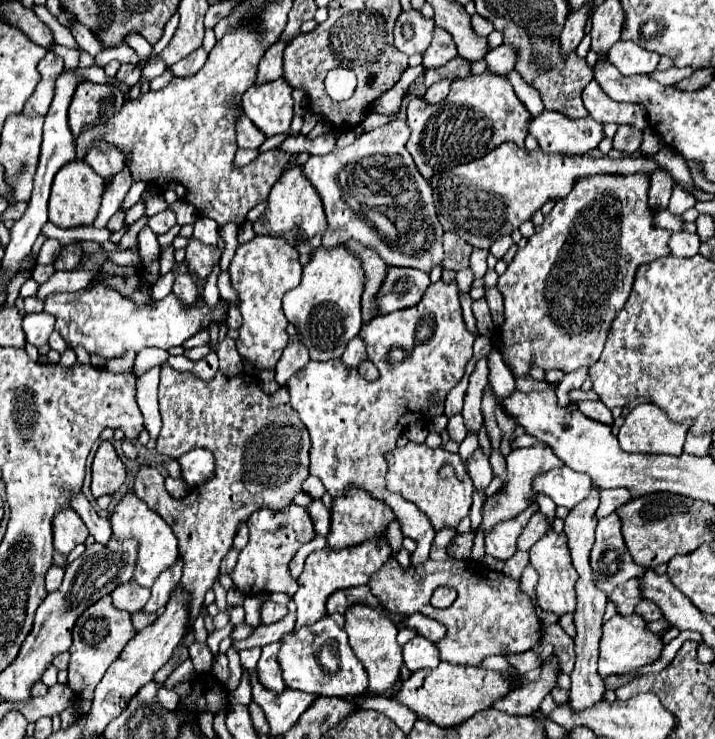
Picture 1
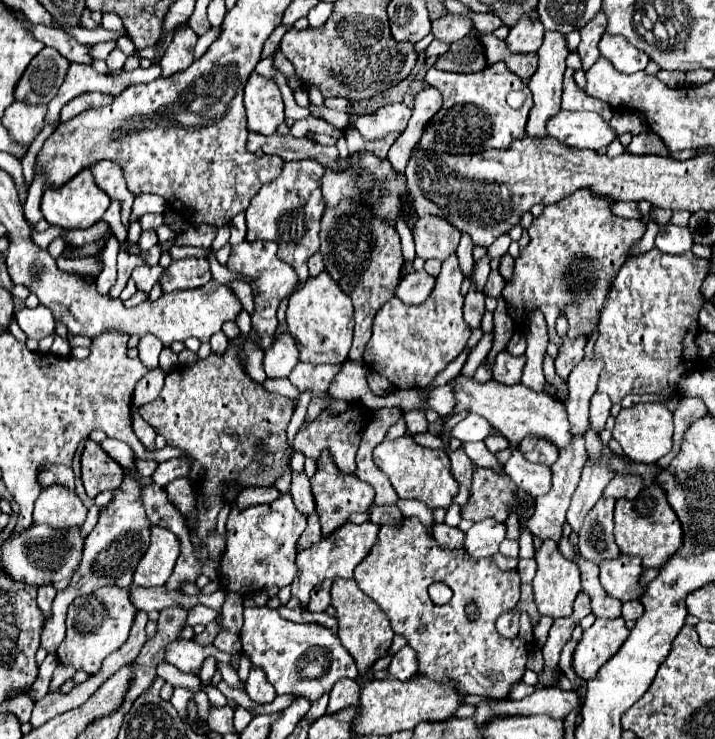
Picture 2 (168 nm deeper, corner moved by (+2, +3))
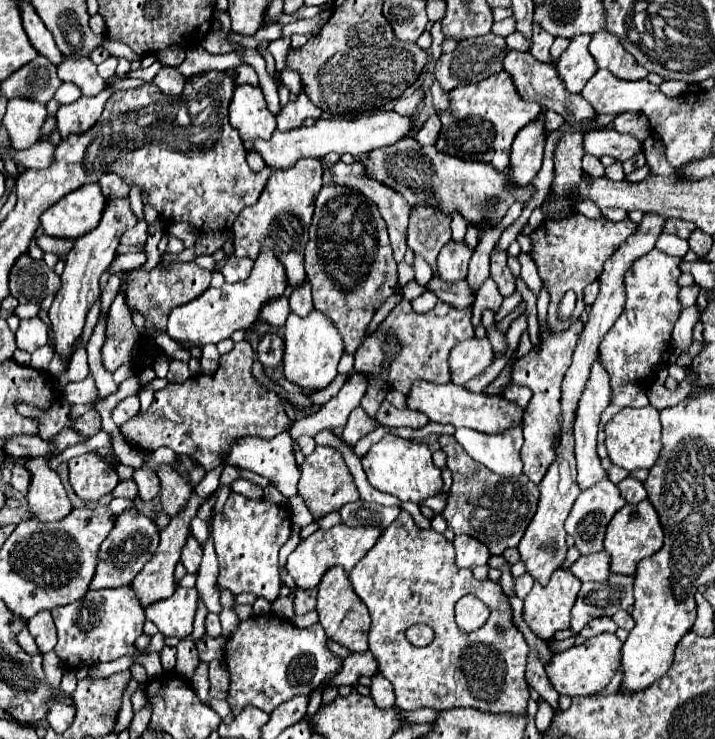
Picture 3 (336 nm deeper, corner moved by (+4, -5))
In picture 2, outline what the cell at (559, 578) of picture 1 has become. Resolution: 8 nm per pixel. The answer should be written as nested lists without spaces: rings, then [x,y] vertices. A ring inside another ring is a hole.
[[[545,540],[541,548],[535,552],[537,560],[537,574],[533,578],[533,592],[535,592],[535,604],[541,614],[547,614],[551,618],[561,618],[561,616],[571,616],[573,614],[573,602],[577,594],[581,592],[581,576],[579,568],[575,562],[567,560],[557,544],[553,540]]]

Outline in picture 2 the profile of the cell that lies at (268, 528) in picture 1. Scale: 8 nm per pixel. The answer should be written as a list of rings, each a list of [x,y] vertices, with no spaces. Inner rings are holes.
[[[281,496],[269,504],[251,506],[237,514],[237,508],[231,506],[227,520],[227,546],[221,558],[221,586],[227,592],[247,596],[255,590],[277,586],[279,590],[291,586],[297,564],[297,538],[307,526],[307,518],[299,514],[291,496]]]

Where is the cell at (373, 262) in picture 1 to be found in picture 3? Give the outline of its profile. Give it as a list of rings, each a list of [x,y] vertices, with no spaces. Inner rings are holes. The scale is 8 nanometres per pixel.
[[[321,186],[315,198],[315,214],[309,226],[309,242],[305,246],[305,274],[307,282],[311,284],[315,310],[323,312],[337,326],[343,338],[345,352],[355,354],[355,350],[363,342],[365,328],[369,326],[375,310],[395,292],[397,286],[397,264],[389,246],[385,220],[381,218],[377,206],[359,190],[347,186]]]

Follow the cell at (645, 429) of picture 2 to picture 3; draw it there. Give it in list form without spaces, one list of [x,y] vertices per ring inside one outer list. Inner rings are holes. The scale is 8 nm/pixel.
[[[653,406],[643,408],[623,408],[619,410],[607,424],[605,424],[605,446],[609,452],[609,460],[615,466],[625,470],[649,468],[657,462],[661,452],[661,424],[659,424],[659,410]]]

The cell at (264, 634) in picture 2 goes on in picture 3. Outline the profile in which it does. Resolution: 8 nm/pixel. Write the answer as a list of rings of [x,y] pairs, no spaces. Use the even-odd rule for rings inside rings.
[[[263,614],[263,616],[253,616],[249,620],[243,620],[239,624],[239,628],[227,638],[225,644],[225,668],[229,672],[229,694],[227,694],[227,702],[231,708],[233,716],[239,716],[247,706],[255,706],[267,714],[271,714],[281,702],[297,696],[297,694],[311,694],[319,682],[341,668],[341,658],[333,656],[327,648],[327,638],[323,632],[323,626],[313,624],[307,628],[295,628],[289,620],[277,616],[277,614]]]

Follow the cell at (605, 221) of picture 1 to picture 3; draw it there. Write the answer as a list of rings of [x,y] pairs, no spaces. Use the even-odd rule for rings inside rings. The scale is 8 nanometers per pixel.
[[[573,214],[559,222],[545,220],[541,228],[533,230],[531,258],[537,264],[539,276],[551,294],[551,304],[549,304],[549,314],[547,314],[547,322],[551,330],[565,330],[569,322],[581,316],[581,312],[585,310],[583,288],[599,278],[605,258],[609,258],[609,254],[613,254],[613,250],[617,250],[617,246],[621,246],[621,242],[625,242],[625,238],[629,238],[629,234],[633,234],[635,228],[637,228],[635,224],[607,224],[607,220],[591,220],[581,214]],[[569,290],[577,294],[575,310],[567,320],[557,320],[557,306],[561,298],[565,296],[565,292]]]

